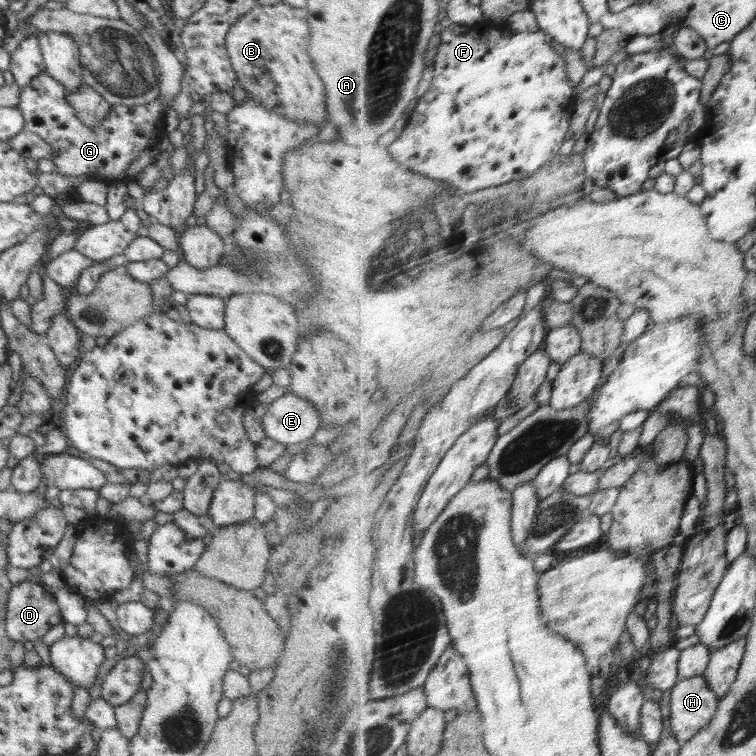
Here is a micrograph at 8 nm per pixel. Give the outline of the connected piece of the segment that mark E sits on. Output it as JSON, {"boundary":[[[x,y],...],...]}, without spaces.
{"boundary":[[[285,394],[267,408],[262,423],[264,433],[267,438],[282,443],[285,448],[312,439],[321,428],[318,411],[296,394]]]}

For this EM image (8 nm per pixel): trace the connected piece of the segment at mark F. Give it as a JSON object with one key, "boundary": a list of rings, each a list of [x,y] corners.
{"boundary":[[[498,23],[482,25],[482,26],[466,26],[454,24],[448,27],[441,34],[442,44],[440,45],[438,54],[434,59],[434,84],[428,90],[428,94],[422,98],[418,112],[414,112],[410,126],[406,128],[406,132],[389,147],[390,155],[397,162],[406,166],[414,172],[430,176],[430,178],[440,178],[440,180],[450,180],[450,186],[458,186],[458,189],[464,188],[466,192],[476,192],[482,188],[489,186],[500,186],[512,180],[525,180],[533,177],[543,166],[549,165],[560,154],[562,144],[568,138],[568,132],[571,130],[569,118],[572,112],[576,113],[577,90],[569,75],[568,61],[560,56],[554,48],[556,44],[555,36],[547,33],[545,30],[537,30],[536,32],[511,32],[508,33],[499,27]]]}

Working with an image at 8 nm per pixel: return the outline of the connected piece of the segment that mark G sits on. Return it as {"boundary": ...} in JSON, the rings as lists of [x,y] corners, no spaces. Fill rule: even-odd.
{"boundary":[[[40,73],[31,80],[28,86],[20,87],[20,102],[16,107],[22,111],[24,117],[24,129],[37,134],[42,140],[45,140],[52,149],[54,149],[54,164],[57,166],[57,172],[68,174],[68,176],[83,176],[86,174],[92,175],[90,180],[98,180],[105,185],[114,185],[122,182],[127,185],[130,179],[118,180],[119,176],[136,161],[136,157],[144,150],[155,147],[157,140],[165,134],[164,130],[164,110],[163,104],[154,99],[152,102],[136,105],[112,105],[108,114],[102,119],[102,122],[97,127],[89,127],[85,125],[76,114],[74,107],[67,101],[66,89],[55,78],[52,78],[48,73]]]}

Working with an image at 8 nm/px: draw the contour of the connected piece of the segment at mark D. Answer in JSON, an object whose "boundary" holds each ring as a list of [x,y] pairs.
{"boundary":[[[26,580],[11,586],[5,620],[8,638],[22,644],[27,641],[35,642],[42,639],[52,626],[63,621],[60,607],[56,604],[55,598],[41,584]]]}

